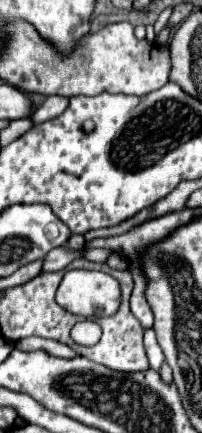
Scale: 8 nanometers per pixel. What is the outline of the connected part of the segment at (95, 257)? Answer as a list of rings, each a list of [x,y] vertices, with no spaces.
[[[88,248],[84,254],[82,254],[82,258],[86,258],[86,260],[92,260],[92,262],[106,262],[106,258],[110,256],[112,252],[110,250],[100,250],[100,248]]]

